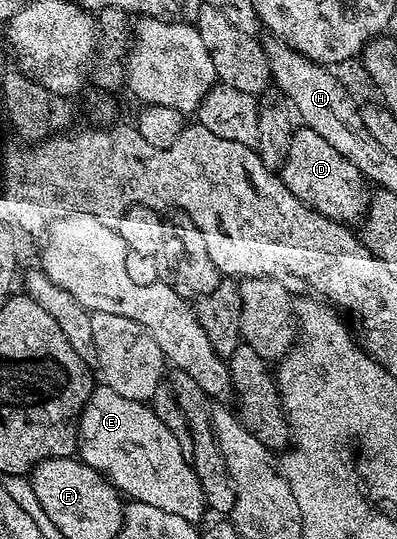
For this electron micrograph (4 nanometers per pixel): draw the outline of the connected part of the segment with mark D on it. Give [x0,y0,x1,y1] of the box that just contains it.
[278,128,370,224]

